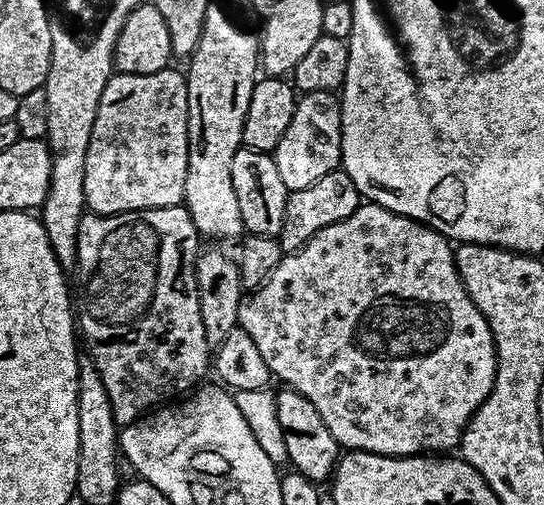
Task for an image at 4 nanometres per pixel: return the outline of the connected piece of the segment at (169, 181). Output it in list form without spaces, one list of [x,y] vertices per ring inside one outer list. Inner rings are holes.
[[[174,67],[149,75],[112,72],[101,91],[85,155],[83,195],[92,214],[104,217],[183,204],[187,170],[187,79]]]

